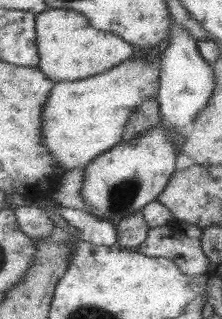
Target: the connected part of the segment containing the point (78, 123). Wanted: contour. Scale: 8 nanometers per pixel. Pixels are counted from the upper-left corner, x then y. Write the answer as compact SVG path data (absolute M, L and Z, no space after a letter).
M130 58L98 76L90 76L90 78L74 82L55 83L50 100L46 102L44 116L42 116L42 120L44 120L42 122L42 144L54 154L54 158L58 161L57 164L64 171L90 167L98 156L123 143L126 125L130 122L130 117L136 113L136 109L142 103L157 96L160 84L156 85L154 80L160 80L160 75L162 75L161 68L152 67L145 58Z

